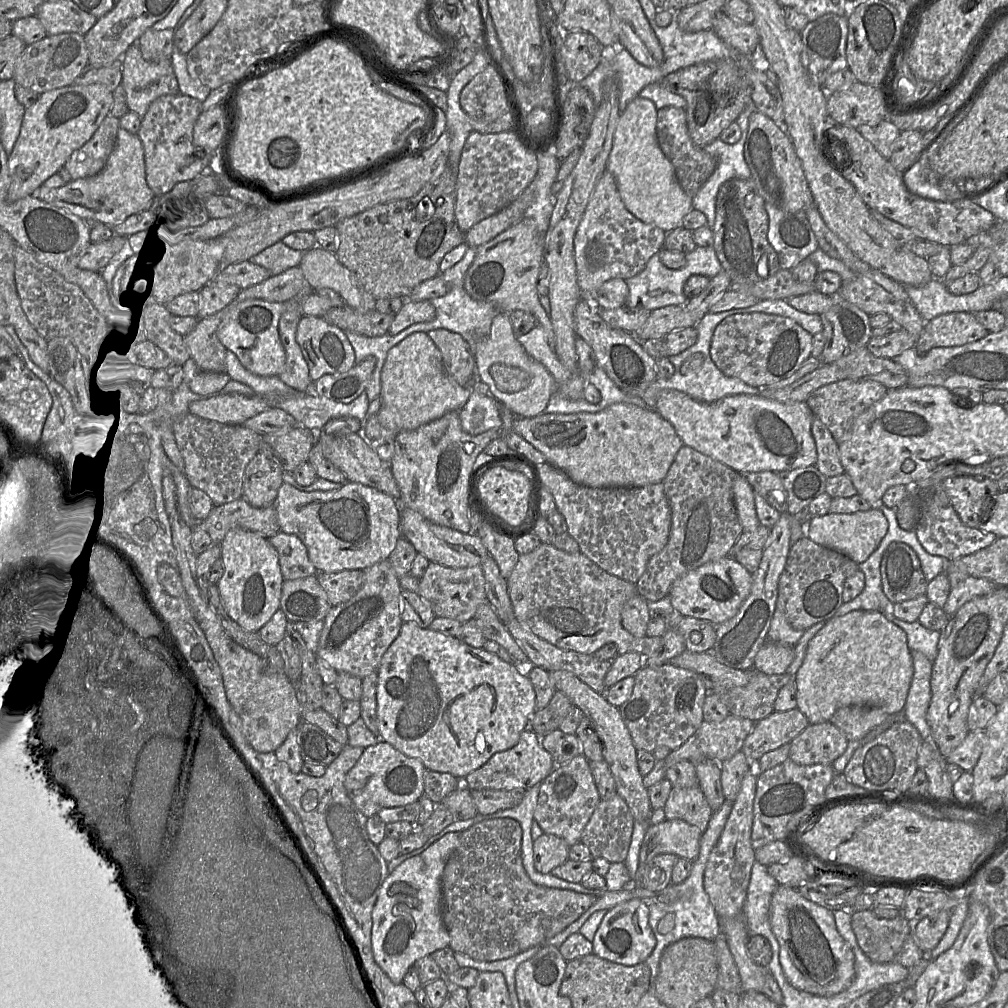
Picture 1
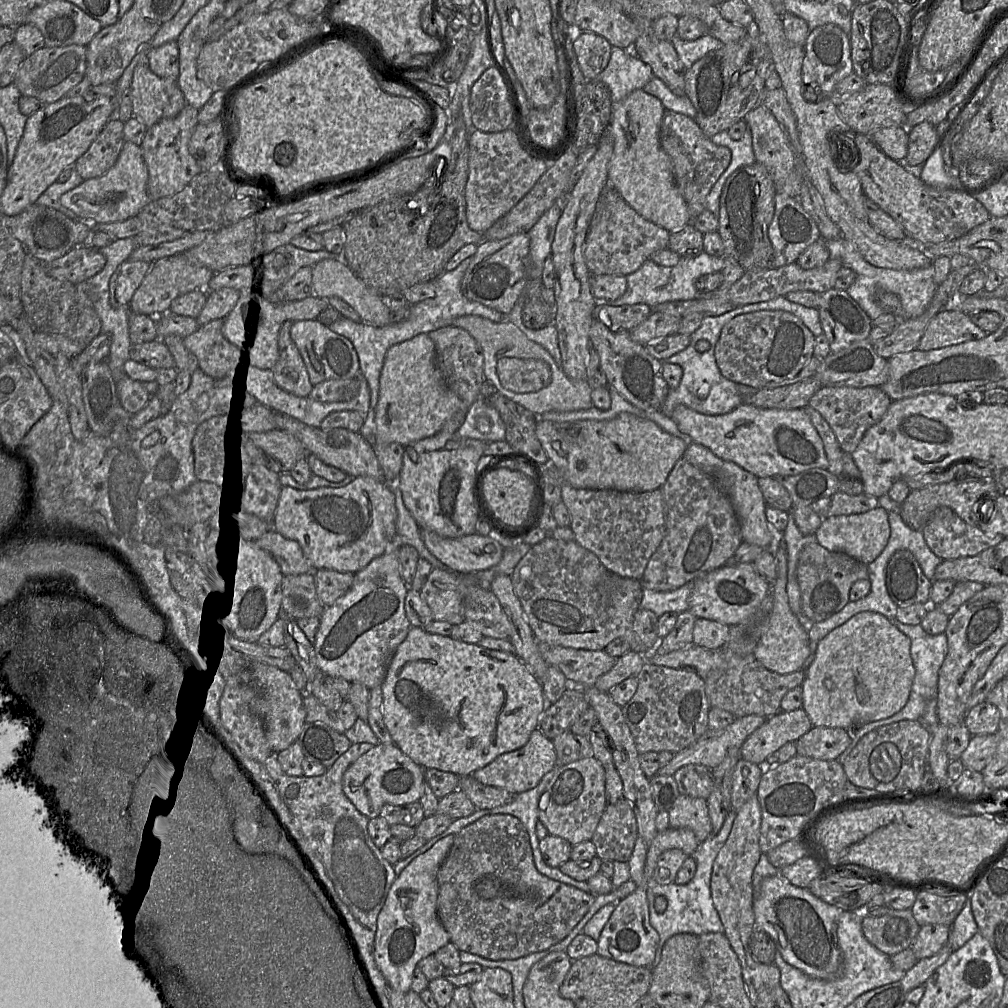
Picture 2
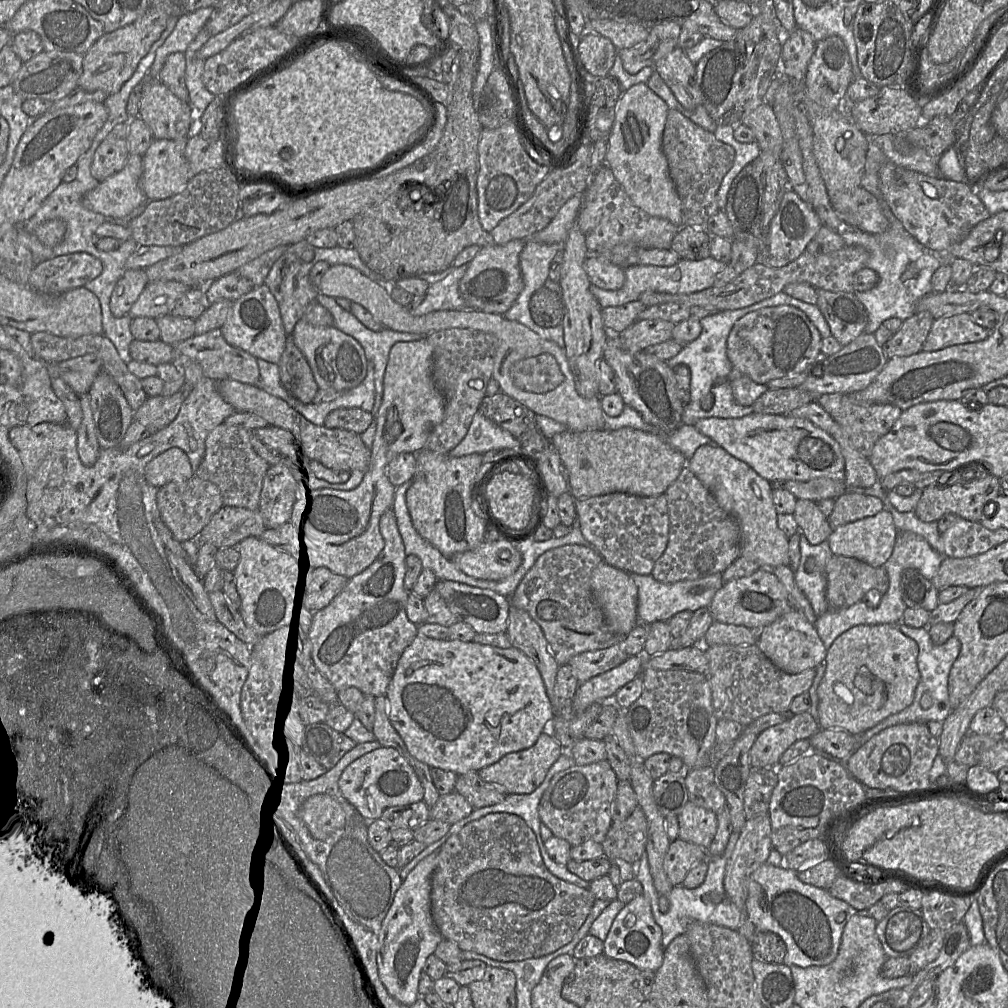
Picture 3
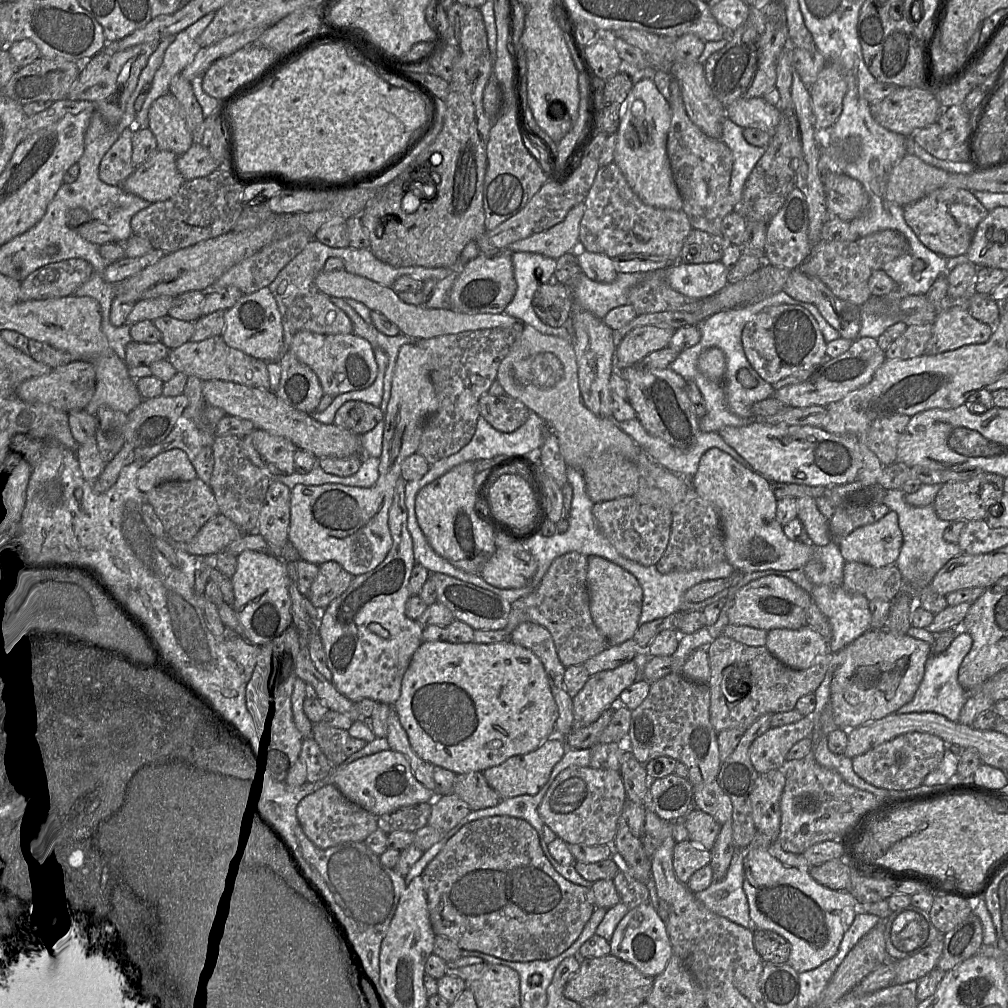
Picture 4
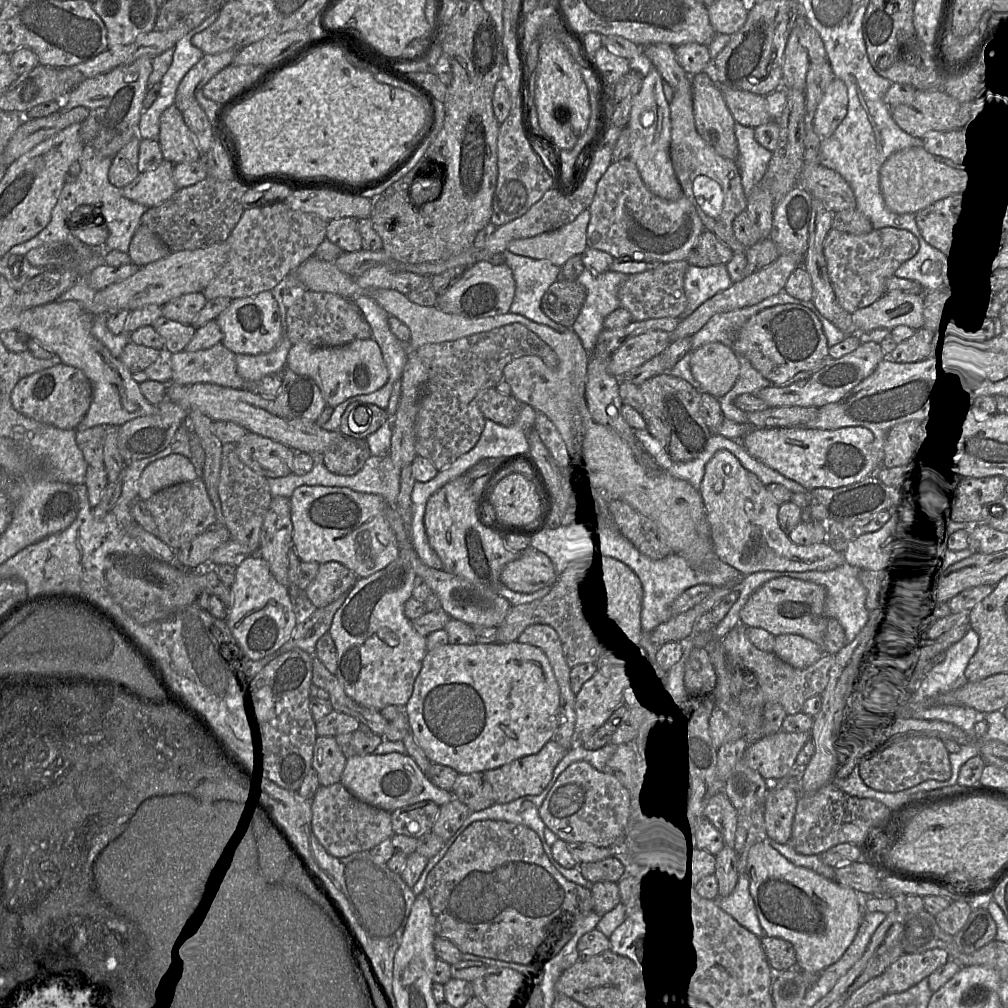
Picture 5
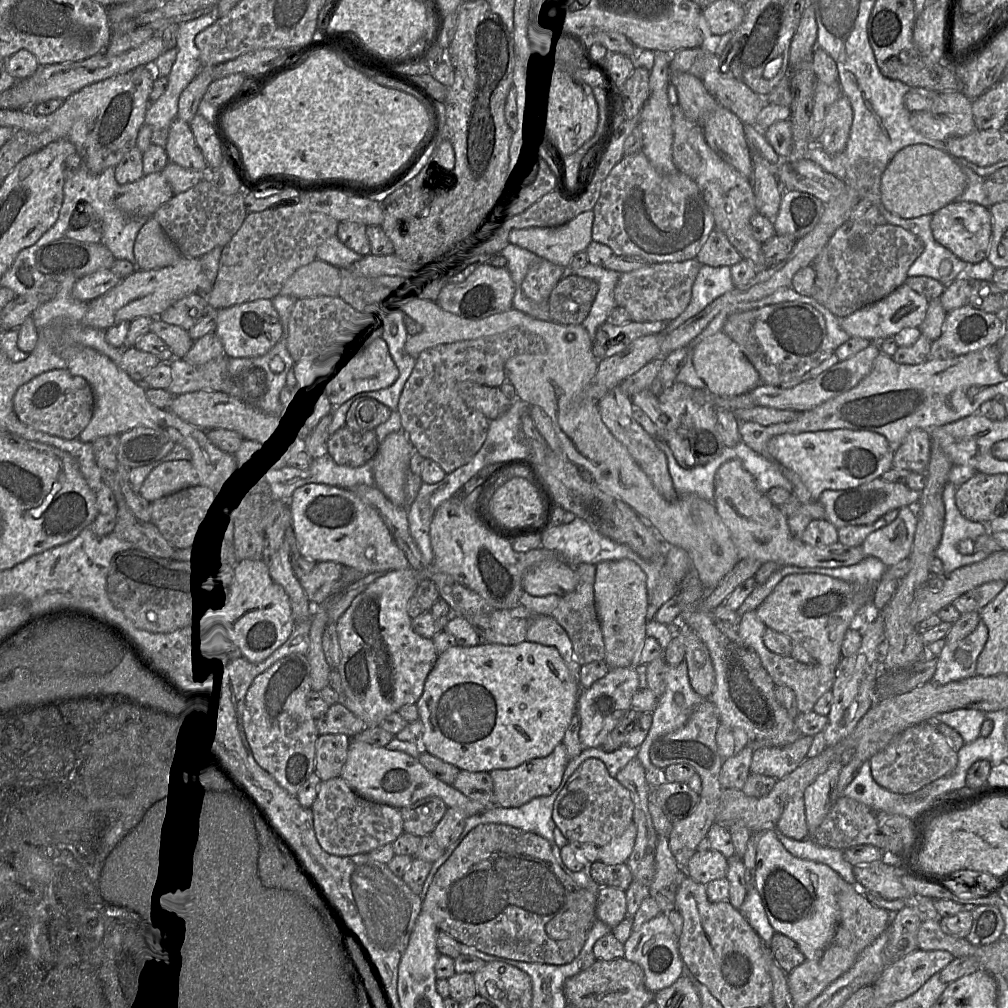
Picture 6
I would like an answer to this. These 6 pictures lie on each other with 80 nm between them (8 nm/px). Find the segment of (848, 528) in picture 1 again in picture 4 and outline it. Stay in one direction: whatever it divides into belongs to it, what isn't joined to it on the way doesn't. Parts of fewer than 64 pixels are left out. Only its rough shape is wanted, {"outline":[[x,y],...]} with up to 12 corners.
{"outline":[[898,515],[855,529],[837,543],[845,561],[894,565]]}

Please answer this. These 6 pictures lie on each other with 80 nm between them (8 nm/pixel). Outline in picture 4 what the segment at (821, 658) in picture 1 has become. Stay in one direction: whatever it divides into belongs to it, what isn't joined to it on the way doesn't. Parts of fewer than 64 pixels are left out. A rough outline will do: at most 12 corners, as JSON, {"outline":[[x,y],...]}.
{"outline":[[869,629],[833,654],[839,729],[912,701],[932,646]]}

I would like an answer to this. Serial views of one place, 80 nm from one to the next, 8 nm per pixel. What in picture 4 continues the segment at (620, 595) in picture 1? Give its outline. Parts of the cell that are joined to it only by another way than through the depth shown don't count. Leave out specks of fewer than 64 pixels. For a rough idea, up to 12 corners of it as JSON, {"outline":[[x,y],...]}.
{"outline":[[588,556],[555,558],[504,630],[545,627],[566,668],[608,648],[591,616]]}

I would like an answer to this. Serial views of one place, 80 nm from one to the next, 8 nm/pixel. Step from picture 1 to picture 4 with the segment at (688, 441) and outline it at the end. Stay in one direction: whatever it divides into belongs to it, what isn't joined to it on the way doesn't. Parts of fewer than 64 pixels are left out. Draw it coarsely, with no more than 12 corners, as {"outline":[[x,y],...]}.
{"outline":[[759,420],[718,434],[774,482],[832,487],[862,467],[855,435]]}

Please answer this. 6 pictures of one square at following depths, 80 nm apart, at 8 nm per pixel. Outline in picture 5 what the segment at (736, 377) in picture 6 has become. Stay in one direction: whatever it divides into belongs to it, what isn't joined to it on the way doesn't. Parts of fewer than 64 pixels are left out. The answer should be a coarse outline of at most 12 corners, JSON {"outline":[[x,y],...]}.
{"outline":[[709,342],[694,352],[700,392],[721,398],[740,362],[731,347]]}

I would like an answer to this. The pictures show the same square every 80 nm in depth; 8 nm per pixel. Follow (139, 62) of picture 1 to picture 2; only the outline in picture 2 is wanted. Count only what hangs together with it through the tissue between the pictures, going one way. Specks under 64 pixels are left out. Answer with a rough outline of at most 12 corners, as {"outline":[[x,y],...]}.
{"outline":[[147,57],[133,71],[134,116],[147,127],[187,105],[177,80]]}

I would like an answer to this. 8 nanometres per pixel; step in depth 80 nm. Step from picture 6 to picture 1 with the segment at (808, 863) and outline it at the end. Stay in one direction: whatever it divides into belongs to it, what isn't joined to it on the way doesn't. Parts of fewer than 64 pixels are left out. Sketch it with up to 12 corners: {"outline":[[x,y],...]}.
{"outline":[[779,885],[770,925],[796,989],[855,979],[833,911]]}

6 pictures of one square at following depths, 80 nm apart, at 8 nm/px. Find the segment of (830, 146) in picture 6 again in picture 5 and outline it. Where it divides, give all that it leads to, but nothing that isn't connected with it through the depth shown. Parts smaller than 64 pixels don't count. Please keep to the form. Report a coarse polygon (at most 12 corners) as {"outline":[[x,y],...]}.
{"outline":[[834,78],[814,117],[814,131],[831,136],[848,110],[847,88]]}

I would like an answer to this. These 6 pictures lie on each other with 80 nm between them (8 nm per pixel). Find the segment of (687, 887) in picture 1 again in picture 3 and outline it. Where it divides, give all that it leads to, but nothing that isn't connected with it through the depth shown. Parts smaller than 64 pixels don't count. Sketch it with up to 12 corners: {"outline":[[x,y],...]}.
{"outline":[[707,859],[697,888],[674,886],[669,910],[652,908],[664,949],[692,922],[737,930],[724,889],[727,859]]}

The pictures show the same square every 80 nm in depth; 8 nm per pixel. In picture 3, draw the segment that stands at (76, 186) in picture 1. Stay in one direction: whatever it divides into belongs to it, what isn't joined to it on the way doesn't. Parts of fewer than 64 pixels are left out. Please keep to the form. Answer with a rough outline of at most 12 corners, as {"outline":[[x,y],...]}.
{"outline":[[143,157],[84,195],[84,207],[111,218],[150,201]]}

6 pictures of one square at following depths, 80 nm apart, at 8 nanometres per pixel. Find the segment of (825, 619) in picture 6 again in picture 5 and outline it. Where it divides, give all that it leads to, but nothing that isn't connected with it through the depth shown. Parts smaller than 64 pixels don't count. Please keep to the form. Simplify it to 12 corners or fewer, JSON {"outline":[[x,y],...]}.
{"outline":[[781,576],[756,589],[740,624],[820,646],[826,589]]}

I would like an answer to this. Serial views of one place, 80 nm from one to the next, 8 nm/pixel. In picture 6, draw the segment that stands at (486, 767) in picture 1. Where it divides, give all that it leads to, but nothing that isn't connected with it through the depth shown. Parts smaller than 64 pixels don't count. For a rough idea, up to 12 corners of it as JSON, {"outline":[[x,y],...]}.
{"outline":[[559,744],[544,758],[490,771],[494,805],[551,795],[569,760]]}

